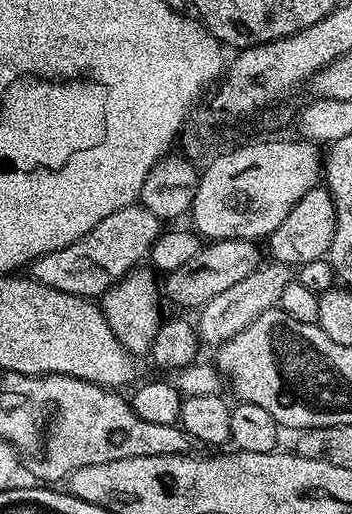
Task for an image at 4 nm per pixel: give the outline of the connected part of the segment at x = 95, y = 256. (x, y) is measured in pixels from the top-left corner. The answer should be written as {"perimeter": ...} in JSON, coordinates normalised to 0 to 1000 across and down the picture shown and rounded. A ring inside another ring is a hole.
{"perimeter":[[[381,397],[361,405],[338,405],[338,412],[315,412],[315,420],[281,428],[281,436],[259,444],[259,451],[190,475],[190,482],[134,490],[119,502],[99,504],[88,512],[88,539],[168,568],[256,584],[284,582],[324,549],[403,516],[460,446],[460,426],[418,412],[406,399]]]}

